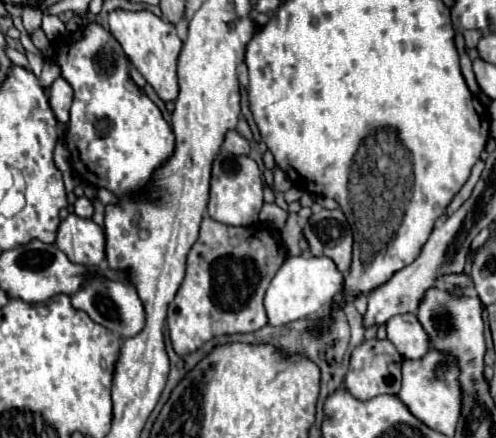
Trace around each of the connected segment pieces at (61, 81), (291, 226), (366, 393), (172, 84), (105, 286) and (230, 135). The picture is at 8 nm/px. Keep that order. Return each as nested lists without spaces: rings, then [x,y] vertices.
[[[59,76],[51,84],[51,100],[49,102],[51,102],[51,108],[53,108],[55,116],[57,116],[57,120],[67,124],[67,120],[69,120],[69,106],[73,102],[73,90],[71,90],[71,84],[63,76]]]
[[[289,213],[288,220],[281,230],[283,245],[288,256],[300,255],[300,241],[302,238],[301,226],[297,213]]]
[[[387,338],[363,340],[351,354],[347,376],[345,376],[345,388],[357,400],[371,400],[379,394],[397,394],[401,386],[401,364],[403,364],[403,356],[395,350],[395,346]]]
[[[143,10],[143,12],[111,12],[109,14],[109,26],[113,38],[121,44],[123,52],[127,54],[129,62],[143,74],[143,78],[153,86],[157,96],[163,102],[173,102],[175,94],[179,94],[177,88],[177,56],[181,50],[181,38],[177,36],[177,30],[171,22],[165,22],[157,18],[155,14]]]
[[[93,278],[85,282],[77,294],[71,296],[71,304],[77,310],[83,310],[93,322],[105,326],[121,338],[133,338],[139,334],[139,330],[143,330],[143,302],[139,302],[139,294],[131,284]]]
[[[229,130],[225,134],[225,142],[223,142],[223,148],[231,154],[249,154],[249,142],[237,132],[237,130]]]

